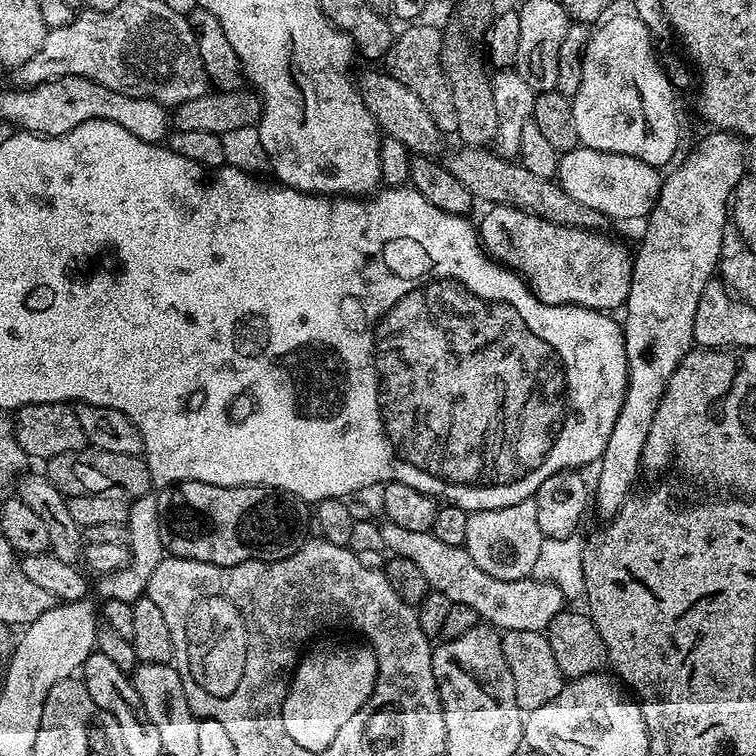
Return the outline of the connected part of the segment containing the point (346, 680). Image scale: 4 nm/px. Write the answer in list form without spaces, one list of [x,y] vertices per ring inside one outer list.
[[[359,643],[348,644],[345,648],[309,651],[297,663],[282,706],[282,726],[286,726],[286,734],[290,734],[302,750],[310,750],[313,754],[326,750],[326,746],[334,742],[338,730],[342,730],[342,725],[354,718],[370,698],[376,685],[378,662],[367,643]]]

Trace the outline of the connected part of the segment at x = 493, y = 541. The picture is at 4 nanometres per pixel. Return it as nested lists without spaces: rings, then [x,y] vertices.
[[[531,499],[498,510],[469,512],[463,548],[470,554],[470,558],[474,558],[474,566],[486,570],[490,578],[526,580],[532,575],[538,550],[544,540],[545,536],[538,526],[538,506],[535,499]]]

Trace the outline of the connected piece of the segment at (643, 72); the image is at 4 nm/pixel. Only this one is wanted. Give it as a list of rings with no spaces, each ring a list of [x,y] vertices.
[[[635,14],[611,16],[588,37],[582,62],[582,86],[578,86],[578,94],[571,97],[574,126],[583,147],[629,155],[660,170],[664,164],[674,160],[676,147],[680,144],[680,120],[676,117],[674,85],[669,73],[664,68],[660,69],[656,61],[656,52],[652,49],[653,36],[643,22]]]

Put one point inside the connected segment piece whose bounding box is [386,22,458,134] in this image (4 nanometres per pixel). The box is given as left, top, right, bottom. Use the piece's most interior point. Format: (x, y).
(415, 58)

